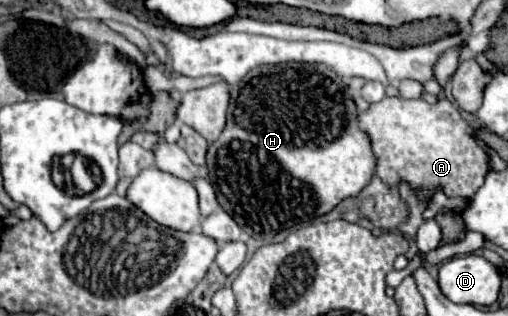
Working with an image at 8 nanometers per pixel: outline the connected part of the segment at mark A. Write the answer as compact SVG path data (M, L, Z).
M439 95L439 103L429 105L427 101L419 99L401 99L401 97L385 97L379 103L373 103L365 113L359 115L359 127L371 135L373 151L379 159L377 163L377 175L381 181L393 189L401 181L407 181L419 201L429 201L437 189L441 189L447 197L463 197L471 201L477 193L477 189L483 185L487 173L491 171L491 161L487 151L479 145L479 141L473 137L473 131L469 123L461 117L457 107L445 99L445 95Z

